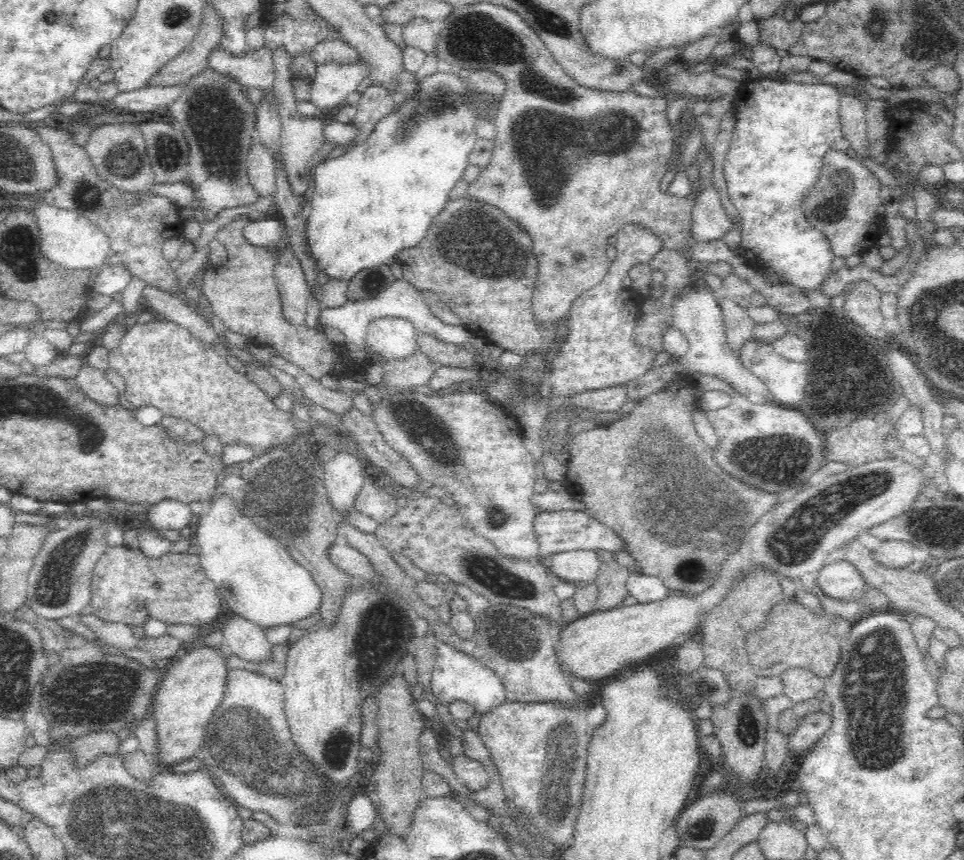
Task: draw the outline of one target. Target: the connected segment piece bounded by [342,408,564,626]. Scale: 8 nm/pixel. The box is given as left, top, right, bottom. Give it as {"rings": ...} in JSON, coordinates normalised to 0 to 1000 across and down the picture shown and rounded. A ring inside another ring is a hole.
{"rings":[[[367,474],[363,481],[355,486],[357,486],[359,498],[365,500],[367,512],[373,516],[378,537],[382,542],[386,540],[398,547],[400,556],[402,558],[407,556],[405,563],[411,570],[415,572],[419,567],[425,570],[421,577],[423,579],[421,591],[415,591],[409,602],[394,609],[392,616],[388,619],[388,623],[394,628],[394,633],[402,642],[415,642],[423,647],[425,651],[429,651],[434,660],[438,660],[444,667],[450,667],[450,670],[463,667],[467,677],[490,684],[494,691],[504,693],[508,702],[525,702],[525,705],[548,709],[554,716],[564,719],[571,728],[585,726],[583,695],[579,695],[579,691],[575,688],[575,681],[571,677],[573,667],[566,658],[562,658],[562,653],[550,656],[550,653],[527,651],[519,647],[515,637],[510,635],[510,630],[506,630],[502,623],[496,623],[492,619],[488,607],[479,600],[479,595],[469,584],[461,579],[448,579],[448,577],[442,579],[438,572],[429,570],[429,565],[436,563],[438,553],[432,549],[429,542],[425,542],[425,537],[417,528],[413,528],[398,514],[396,505],[392,502],[392,493],[384,484]]]}

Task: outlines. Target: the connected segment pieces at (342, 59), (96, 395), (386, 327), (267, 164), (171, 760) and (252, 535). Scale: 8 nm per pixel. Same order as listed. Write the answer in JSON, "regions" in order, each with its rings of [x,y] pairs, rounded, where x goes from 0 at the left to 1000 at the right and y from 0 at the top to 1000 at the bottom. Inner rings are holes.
{"regions":[[[[344,44],[338,49],[332,49],[324,65],[322,65],[330,77],[336,74],[346,74],[346,77],[373,77],[373,60],[363,53],[361,49],[357,49],[355,44]]],[[[85,426],[83,433],[79,435],[79,444],[81,451],[91,460],[91,465],[102,467],[104,472],[112,472],[112,474],[124,474],[122,472],[122,456],[120,451],[112,444],[110,435],[106,435],[104,430],[95,428],[95,426]]],[[[392,370],[382,379],[380,400],[400,421],[419,419],[434,402],[434,386],[421,370]]],[[[261,165],[257,181],[255,181],[255,193],[257,193],[257,202],[259,202],[259,212],[263,216],[263,221],[276,230],[276,228],[284,228],[284,186],[280,181],[280,174],[276,170],[272,170],[270,165]]],[[[216,751],[197,756],[191,765],[180,770],[176,779],[168,781],[156,823],[156,833],[162,840],[162,877],[158,886],[164,891],[164,898],[176,898],[174,891],[205,879],[212,867],[216,842],[232,809],[237,781],[228,756]]],[[[228,579],[222,586],[214,586],[212,598],[205,600],[201,612],[201,630],[207,640],[207,656],[214,665],[214,672],[224,681],[224,691],[228,693],[228,698],[234,698],[237,707],[245,716],[270,728],[272,733],[278,733],[286,728],[301,728],[326,714],[332,714],[336,688],[328,681],[324,665],[311,658],[299,644],[295,633],[266,614],[257,600],[251,600],[249,593],[237,579]]]]}

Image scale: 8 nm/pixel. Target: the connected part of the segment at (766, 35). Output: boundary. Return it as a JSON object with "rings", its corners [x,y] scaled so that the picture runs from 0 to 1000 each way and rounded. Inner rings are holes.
{"rings":[[[801,19],[797,23],[788,23],[786,26],[786,35],[790,42],[790,47],[807,58],[820,58],[828,44],[834,37],[836,26],[832,26],[830,21],[826,21],[824,26],[813,26],[813,19]]]}

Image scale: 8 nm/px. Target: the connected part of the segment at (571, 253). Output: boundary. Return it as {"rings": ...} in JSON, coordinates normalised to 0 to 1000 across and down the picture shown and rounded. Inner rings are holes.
{"rings":[[[498,2],[498,5],[485,5],[485,7],[473,7],[471,14],[461,23],[461,33],[454,40],[454,51],[452,58],[456,60],[459,70],[465,72],[469,79],[473,81],[506,81],[512,84],[515,88],[519,88],[519,93],[523,95],[525,105],[523,105],[523,114],[519,119],[519,128],[517,135],[512,140],[515,147],[515,160],[512,160],[512,177],[508,184],[508,191],[498,198],[498,202],[488,212],[485,216],[485,228],[490,233],[502,235],[502,237],[510,237],[515,242],[519,242],[525,251],[529,251],[531,256],[535,256],[544,267],[550,270],[552,281],[554,281],[554,295],[558,300],[558,323],[556,323],[556,337],[554,337],[554,347],[552,347],[552,360],[556,365],[556,374],[560,377],[577,377],[579,372],[589,370],[591,358],[595,353],[595,349],[604,342],[608,342],[610,337],[616,337],[633,316],[633,302],[629,300],[629,286],[631,286],[631,277],[639,274],[647,263],[651,260],[668,260],[672,265],[676,265],[676,270],[680,270],[687,281],[689,288],[695,293],[701,293],[705,298],[714,298],[726,307],[741,307],[741,305],[755,305],[761,307],[768,302],[768,298],[759,295],[755,284],[751,284],[749,279],[724,279],[718,272],[718,240],[722,240],[718,233],[705,233],[697,226],[689,226],[685,214],[689,209],[691,198],[695,198],[695,184],[697,184],[697,167],[699,160],[703,158],[701,149],[697,147],[697,142],[693,140],[693,116],[687,112],[662,112],[654,105],[616,105],[616,102],[608,102],[604,98],[600,98],[581,72],[577,72],[577,67],[573,65],[573,60],[566,56],[566,51],[560,47],[560,42],[554,37],[554,33],[541,23],[535,14],[529,14],[527,9],[519,9],[512,7],[508,2]]]}

